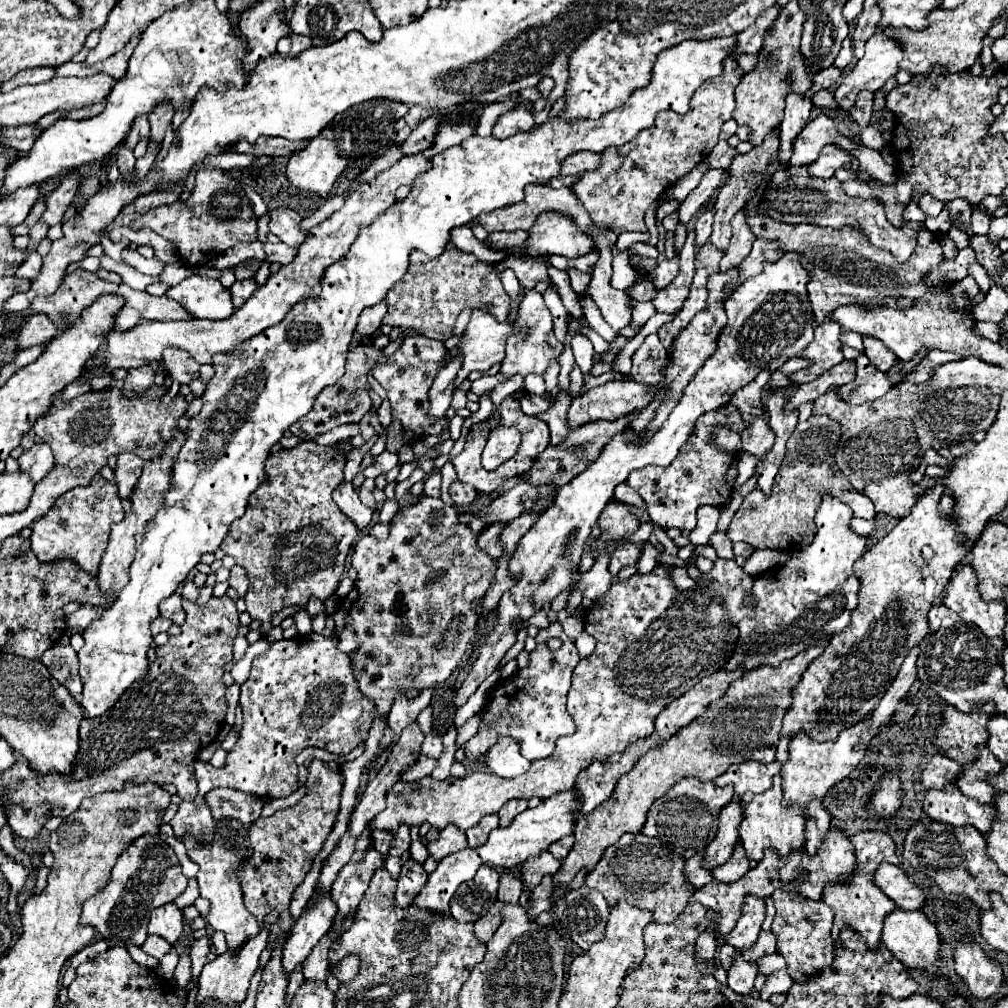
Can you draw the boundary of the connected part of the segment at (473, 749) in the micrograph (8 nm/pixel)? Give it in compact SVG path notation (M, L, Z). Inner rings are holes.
M552 622L546 630L540 630L536 636L536 650L530 654L530 664L524 670L516 670L506 682L500 682L488 696L488 702L482 710L482 724L478 734L466 744L466 758L478 760L490 746L502 738L514 738L522 754L528 760L546 758L552 754L554 744L560 736L574 734L574 720L566 710L566 694L570 690L570 678L580 662L574 642L564 634L560 622ZM548 638L560 638L562 646L556 652L546 648Z

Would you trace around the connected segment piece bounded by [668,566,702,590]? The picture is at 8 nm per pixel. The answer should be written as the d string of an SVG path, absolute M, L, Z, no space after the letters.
M668 566L668 572L670 572L670 578L676 586L676 590L694 590L698 586L702 586L700 582L692 580L686 572L686 568L680 568L680 566Z

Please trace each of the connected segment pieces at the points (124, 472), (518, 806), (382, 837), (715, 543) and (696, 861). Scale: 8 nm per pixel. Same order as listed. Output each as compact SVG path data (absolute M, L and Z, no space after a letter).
M120 454L118 464L116 464L116 484L120 490L120 498L130 498L134 492L134 486L138 484L138 478L142 476L142 466L144 460L138 458L136 454Z
M510 800L510 802L506 802L502 808L500 808L500 812L498 812L498 816L500 816L500 826L510 826L510 822L520 814L520 812L524 812L528 808L528 802L526 800Z
M374 832L374 848L384 856L388 858L388 850L390 850L390 842L392 842L392 834L390 832Z
M714 534L710 538L710 544L712 544L712 548L716 548L716 552L718 552L720 558L734 558L732 542L726 538L726 534Z
M694 854L692 858L688 858L688 862L686 862L686 878L696 888L702 888L704 884L708 884L712 880L712 872L708 868L704 868L702 854Z

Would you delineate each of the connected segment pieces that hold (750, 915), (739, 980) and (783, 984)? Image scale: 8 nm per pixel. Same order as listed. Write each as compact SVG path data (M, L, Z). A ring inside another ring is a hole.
M748 896L744 902L744 910L742 916L736 924L736 928L726 934L726 938L722 938L726 944L732 944L736 950L748 950L750 946L754 946L754 942L758 940L760 934L760 926L764 922L764 898L756 898L756 896Z
M736 952L734 964L728 970L728 988L732 988L740 998L748 998L754 988L756 974L758 974L758 966L754 962L744 962L740 952Z
M786 970L774 972L772 976L768 976L768 982L766 982L766 986L762 988L760 996L762 996L764 1000L768 1000L768 996L772 996L774 992L784 992L784 994L786 994L792 984L794 984L794 980L790 978L790 974L788 974Z

